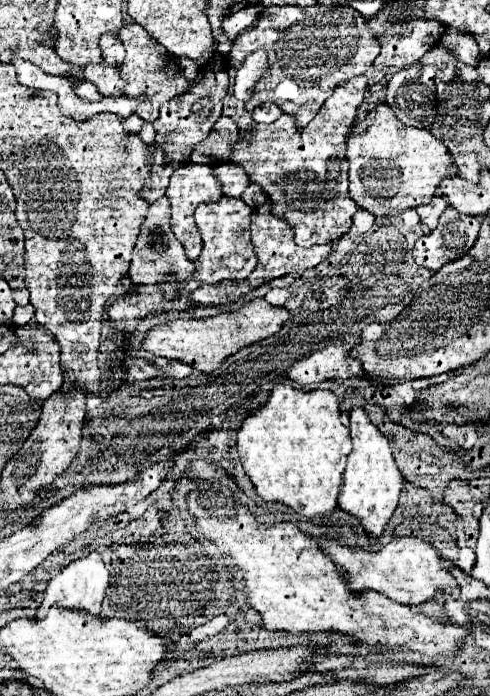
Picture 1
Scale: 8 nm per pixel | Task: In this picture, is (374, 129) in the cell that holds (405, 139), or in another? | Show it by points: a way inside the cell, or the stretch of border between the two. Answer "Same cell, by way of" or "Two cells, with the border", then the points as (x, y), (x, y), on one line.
Same cell, by way of (390, 138)

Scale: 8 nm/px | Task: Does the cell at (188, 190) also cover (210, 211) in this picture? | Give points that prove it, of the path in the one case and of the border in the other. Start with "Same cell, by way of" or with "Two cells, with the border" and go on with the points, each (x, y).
Two cells, with the border (194, 262), (199, 259), (203, 251), (201, 233), (194, 221), (196, 207), (205, 202), (216, 202), (223, 196)

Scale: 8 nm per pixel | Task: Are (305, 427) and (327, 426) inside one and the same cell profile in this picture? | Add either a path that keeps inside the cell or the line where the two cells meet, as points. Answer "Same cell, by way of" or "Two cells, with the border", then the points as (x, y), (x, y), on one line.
Same cell, by way of (305, 435)

